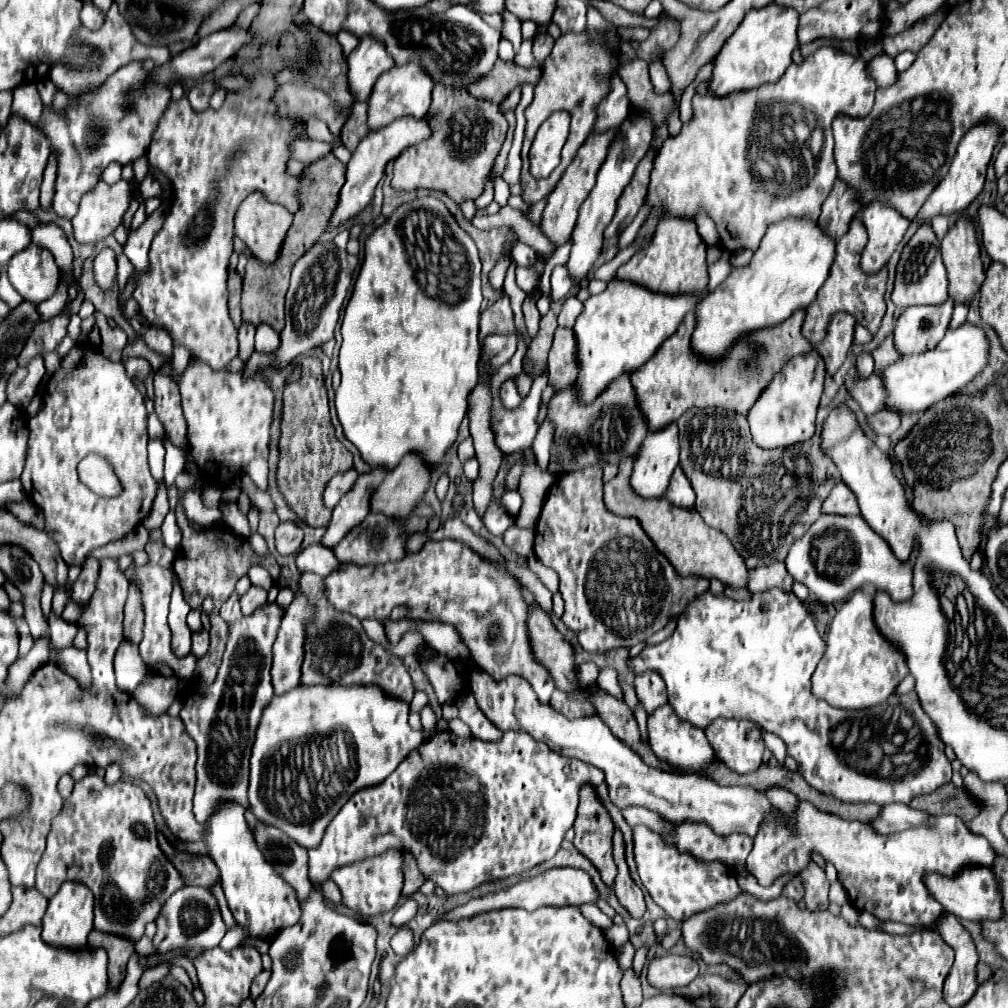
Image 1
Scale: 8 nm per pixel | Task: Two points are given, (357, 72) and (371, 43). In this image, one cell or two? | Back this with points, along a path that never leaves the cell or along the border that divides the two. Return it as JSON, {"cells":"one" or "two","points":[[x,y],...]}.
{"cells":"one","points":[[359,61],[364,47]]}

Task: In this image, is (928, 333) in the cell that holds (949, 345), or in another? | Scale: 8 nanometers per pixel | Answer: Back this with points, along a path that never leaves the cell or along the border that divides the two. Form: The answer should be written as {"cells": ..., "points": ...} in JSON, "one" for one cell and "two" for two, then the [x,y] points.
{"cells":"two","points":[[901,355],[921,354],[926,350],[931,350],[932,348],[935,348],[940,343],[940,340],[944,338],[947,329],[949,329]]}

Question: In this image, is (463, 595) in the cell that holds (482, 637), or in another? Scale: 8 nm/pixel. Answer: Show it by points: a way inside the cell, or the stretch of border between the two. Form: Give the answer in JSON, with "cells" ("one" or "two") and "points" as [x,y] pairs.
{"cells":"one","points":[[462,614]]}

